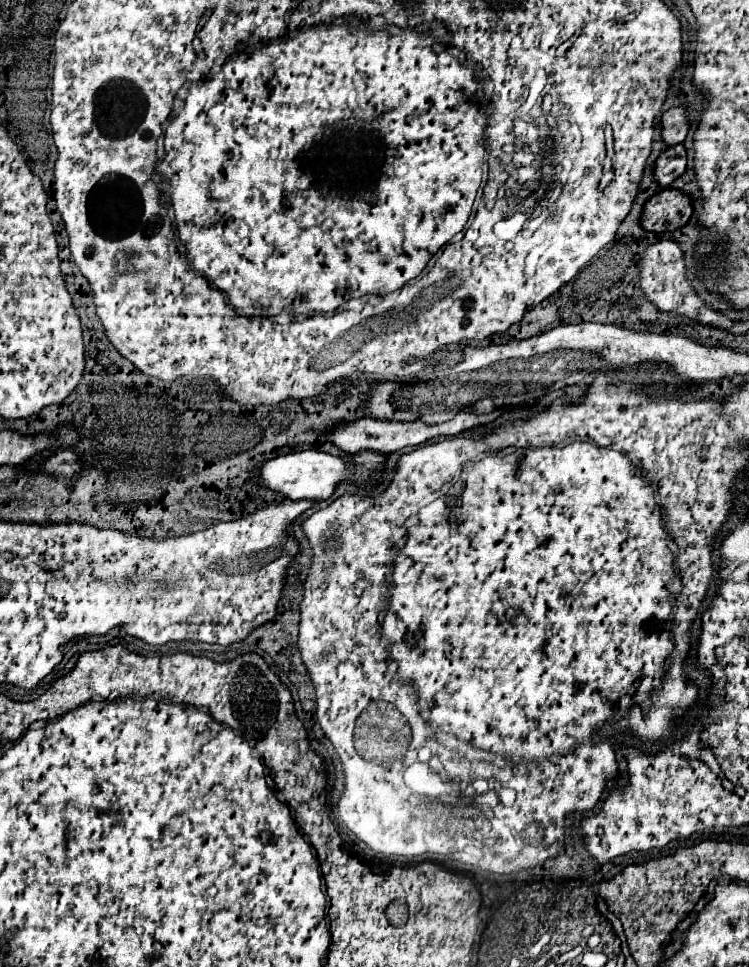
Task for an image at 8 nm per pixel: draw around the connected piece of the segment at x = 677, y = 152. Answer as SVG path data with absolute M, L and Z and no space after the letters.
M682 144L666 148L654 164L654 180L666 188L686 170L686 150Z

